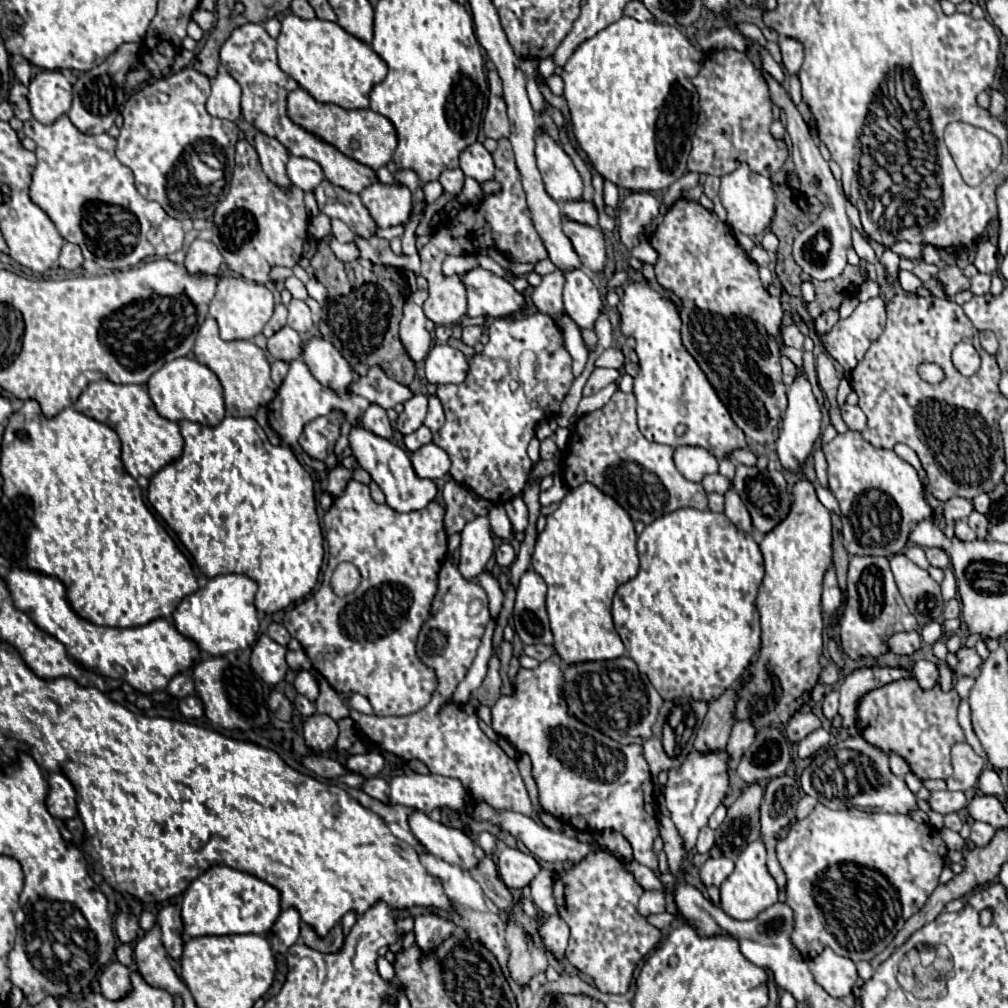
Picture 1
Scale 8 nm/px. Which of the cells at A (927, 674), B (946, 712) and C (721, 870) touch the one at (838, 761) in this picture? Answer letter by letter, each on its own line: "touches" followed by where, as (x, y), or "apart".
A: apart
B: touches (873, 745)
C: apart

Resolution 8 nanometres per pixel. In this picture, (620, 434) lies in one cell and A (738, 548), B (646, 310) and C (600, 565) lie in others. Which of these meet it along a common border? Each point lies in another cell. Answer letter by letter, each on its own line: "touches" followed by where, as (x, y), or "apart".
A: touches (676, 510)
B: touches (641, 432)
C: touches (607, 496)

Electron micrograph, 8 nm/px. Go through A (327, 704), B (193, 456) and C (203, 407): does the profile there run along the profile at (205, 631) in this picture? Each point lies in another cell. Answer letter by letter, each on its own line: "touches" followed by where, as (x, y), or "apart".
A: apart
B: touches (245, 576)
C: apart

